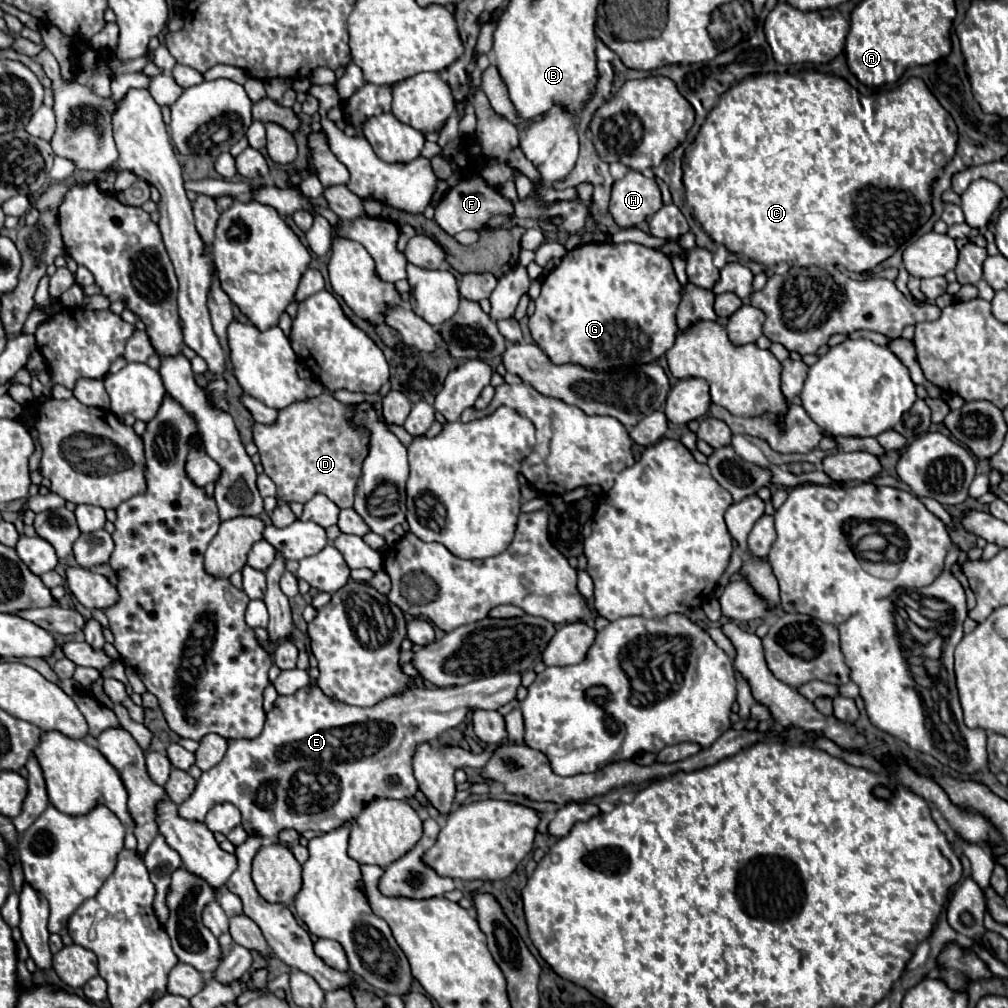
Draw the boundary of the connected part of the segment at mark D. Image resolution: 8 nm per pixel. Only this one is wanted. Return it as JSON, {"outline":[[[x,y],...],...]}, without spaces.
{"outline":[[[323,392],[323,396],[315,400],[279,410],[279,420],[273,426],[253,426],[255,446],[259,448],[265,474],[277,486],[277,498],[305,504],[315,494],[325,494],[339,508],[353,506],[361,464],[367,456],[367,436],[347,424],[349,414],[349,406],[337,402],[329,392]]]}

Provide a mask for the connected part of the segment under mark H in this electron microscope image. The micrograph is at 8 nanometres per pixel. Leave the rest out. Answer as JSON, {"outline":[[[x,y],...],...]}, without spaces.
{"outline":[[[629,170],[625,178],[613,184],[609,214],[619,228],[633,228],[653,216],[659,208],[661,192],[653,178],[645,178],[637,170]]]}

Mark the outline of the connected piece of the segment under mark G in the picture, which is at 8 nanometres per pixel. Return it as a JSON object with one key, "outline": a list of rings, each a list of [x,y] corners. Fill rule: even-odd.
{"outline":[[[635,242],[585,244],[567,252],[561,264],[545,276],[541,296],[535,302],[535,314],[529,318],[529,330],[535,344],[545,350],[553,364],[573,362],[591,370],[615,370],[655,362],[675,344],[679,290],[681,284],[671,260],[653,248]]]}

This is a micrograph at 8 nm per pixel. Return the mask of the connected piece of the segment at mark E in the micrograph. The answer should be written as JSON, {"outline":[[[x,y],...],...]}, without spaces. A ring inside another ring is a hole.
{"outline":[[[499,674],[451,688],[411,688],[401,696],[391,696],[383,704],[359,708],[339,704],[323,696],[319,686],[307,686],[293,696],[279,696],[273,710],[267,714],[265,728],[255,740],[229,740],[225,758],[197,780],[195,792],[179,806],[179,816],[191,822],[205,822],[207,812],[223,802],[235,804],[241,810],[241,826],[247,832],[259,830],[263,838],[273,840],[281,830],[293,828],[299,834],[305,830],[329,832],[345,820],[355,818],[373,798],[411,798],[417,792],[413,776],[413,754],[417,746],[435,742],[443,732],[455,728],[473,710],[499,710],[515,698],[521,684],[519,674]]]}

